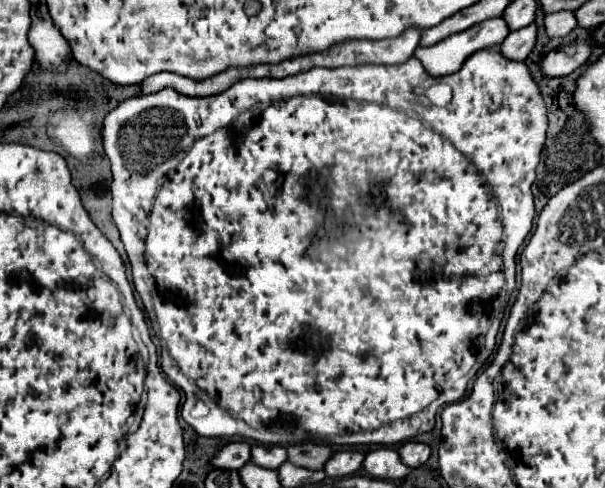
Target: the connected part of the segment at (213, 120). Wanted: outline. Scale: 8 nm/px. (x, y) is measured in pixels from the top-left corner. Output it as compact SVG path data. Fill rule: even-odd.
M498 46L478 50L464 62L464 66L456 74L436 78L436 80L428 76L422 64L412 56L404 64L396 64L396 66L362 64L362 66L344 66L340 70L312 68L308 72L282 78L282 80L248 78L234 84L226 92L208 96L208 98L188 98L172 88L164 88L154 94L128 98L112 112L108 112L102 124L102 146L112 166L112 184L110 184L110 192L114 198L112 218L120 230L120 238L128 252L134 286L144 302L147 318L150 322L160 324L157 333L159 339L156 343L161 348L161 369L186 394L186 400L182 406L182 418L200 436L242 436L242 438L252 438L260 444L280 444L282 440L282 442L326 442L326 444L338 444L338 446L346 446L346 444L348 446L352 444L392 446L398 442L406 442L416 434L430 432L434 428L436 410L442 404L450 404L465 395L468 382L477 375L496 348L496 336L506 304L502 306L502 310L496 312L494 302L500 298L508 300L516 287L514 258L524 238L528 236L534 220L534 198L530 188L534 182L534 170L538 166L540 152L544 148L546 128L548 128L546 104L542 100L538 84L530 76L528 66L524 62L506 60L500 54ZM148 272L152 276L150 298L153 306L148 306ZM342 352L352 354L346 366L342 366L344 362L340 360ZM184 374L200 388L200 396L196 394L196 386L188 382ZM196 398L208 398L206 404L210 406L210 412L204 418L190 416L190 410Z

